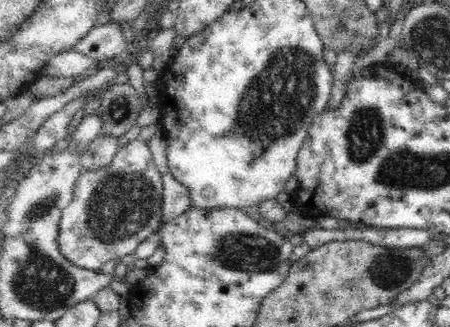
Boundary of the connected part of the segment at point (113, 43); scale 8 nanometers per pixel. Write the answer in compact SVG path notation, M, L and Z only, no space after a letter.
M112 21L106 25L97 25L92 28L84 40L80 40L72 51L82 53L94 62L120 61L129 52L129 49L119 24Z

